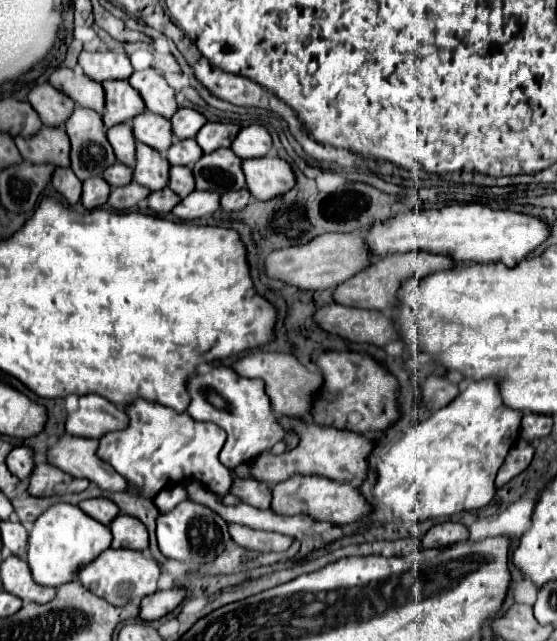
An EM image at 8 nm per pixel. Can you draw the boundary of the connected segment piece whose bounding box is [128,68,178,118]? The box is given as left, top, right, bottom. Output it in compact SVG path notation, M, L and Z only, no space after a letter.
M146 68L140 72L134 72L128 80L134 90L142 96L146 108L154 114L160 114L164 118L172 118L174 112L178 110L176 98L174 98L174 88L170 88L160 72L154 68Z

